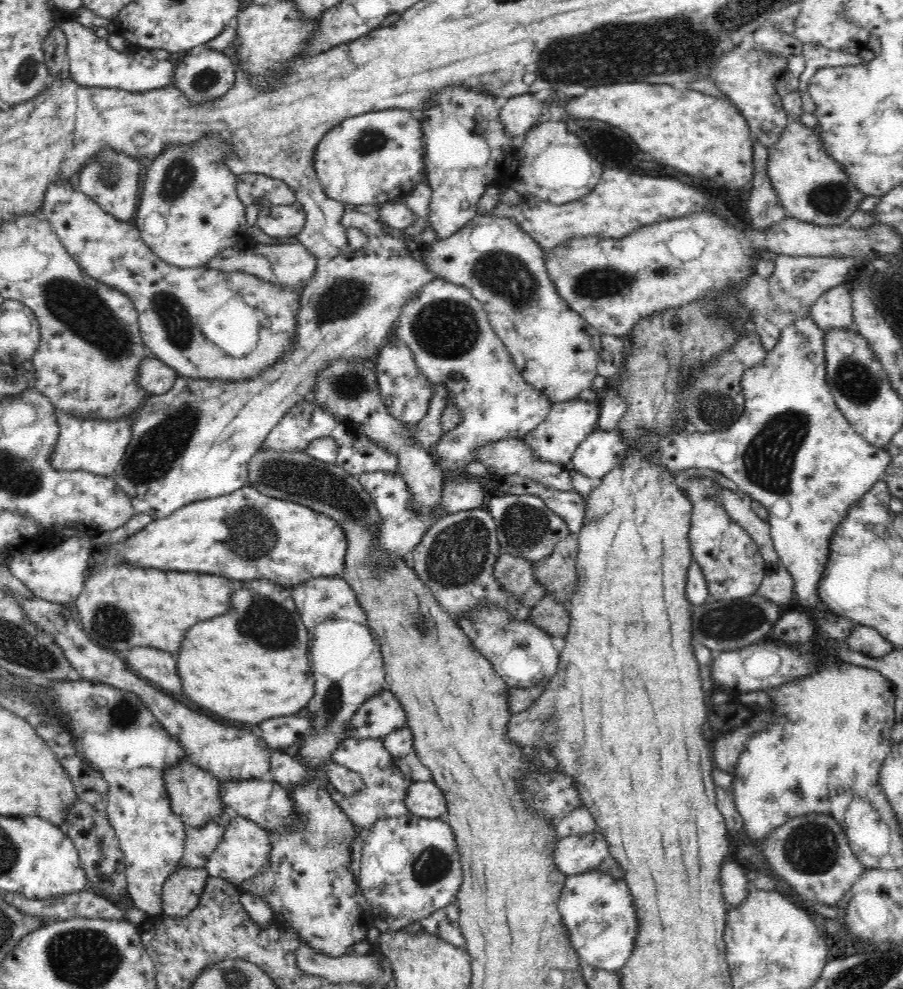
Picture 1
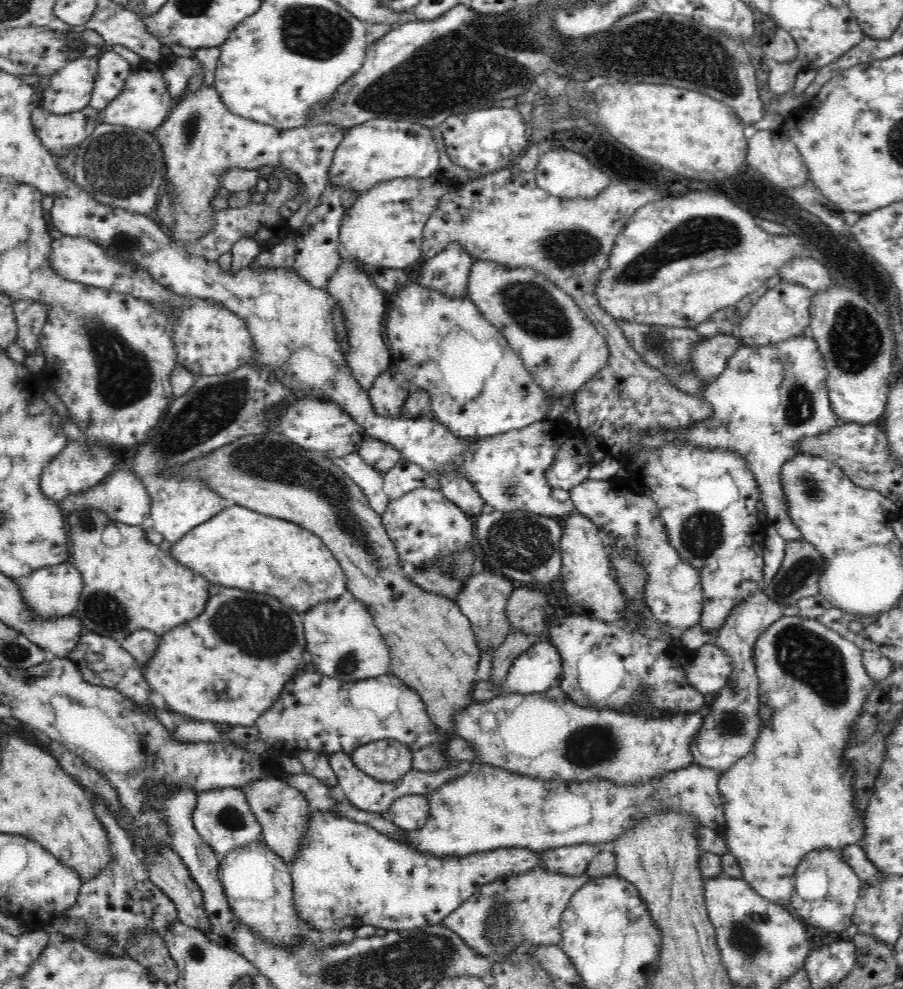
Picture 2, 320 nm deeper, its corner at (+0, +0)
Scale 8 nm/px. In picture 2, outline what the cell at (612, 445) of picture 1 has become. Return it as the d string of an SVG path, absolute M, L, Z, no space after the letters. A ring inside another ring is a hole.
M804 335L782 340L777 344L766 344L764 346L746 346L740 341L738 350L728 360L728 366L724 372L705 388L704 398L713 405L714 415L710 421L700 422L692 427L681 429L676 433L659 433L654 437L645 437L635 450L630 450L621 457L621 461L630 461L637 457L637 454L644 449L656 449L664 444L674 442L687 442L697 448L728 449L734 451L746 459L749 468L754 474L754 479L760 487L760 500L765 504L765 514L769 524L774 526L778 534L784 540L803 539L800 529L791 521L787 513L787 502L782 488L782 466L786 460L796 456L799 450L796 449L796 442L806 436L818 436L830 432L839 421L832 411L827 389L826 363L818 348L818 343L812 338Z

